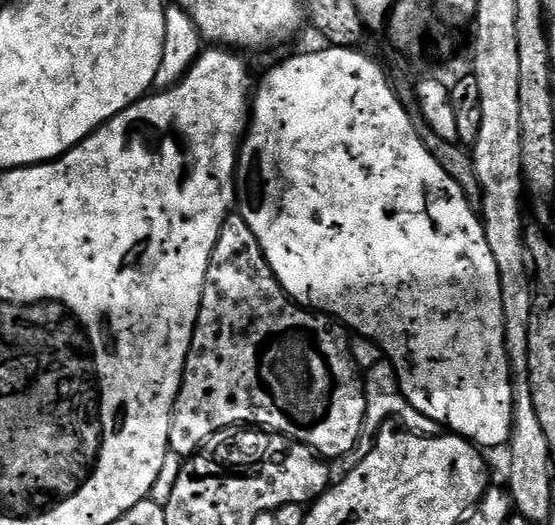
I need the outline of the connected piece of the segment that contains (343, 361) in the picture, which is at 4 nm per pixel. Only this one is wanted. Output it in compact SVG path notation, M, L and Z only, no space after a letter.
M234 212L230 214L219 232L219 240L213 249L211 264L205 273L201 311L197 317L197 327L193 333L193 343L185 361L185 374L181 377L181 391L171 416L171 432L169 433L170 451L178 454L181 459L185 460L196 454L212 434L218 434L221 430L246 426L249 428L264 428L274 434L283 434L286 438L294 438L297 442L310 446L320 457L326 460L334 460L333 458L341 458L344 454L349 454L356 448L357 441L360 440L361 434L363 435L365 430L366 408L365 387L362 379L359 377L357 365L353 362L350 331L342 323L338 322L337 319L330 318L327 314L310 310L304 306L298 306L286 294L279 279L271 272L269 262L265 258L264 252L259 248L255 232L251 232L247 220L241 217L240 213Z

